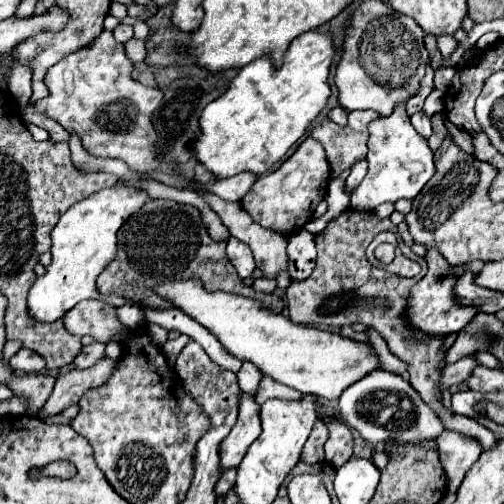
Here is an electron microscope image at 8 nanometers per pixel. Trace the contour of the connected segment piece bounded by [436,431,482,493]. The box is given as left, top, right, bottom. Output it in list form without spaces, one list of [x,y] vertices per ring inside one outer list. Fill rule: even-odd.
[[[444,431],[438,439],[440,461],[448,477],[448,491],[456,493],[468,469],[478,461],[482,447],[472,437],[464,437],[456,431]]]

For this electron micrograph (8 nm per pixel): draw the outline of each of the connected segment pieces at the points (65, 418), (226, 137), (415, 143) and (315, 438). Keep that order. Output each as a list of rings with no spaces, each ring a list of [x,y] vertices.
[[[72,405],[59,414],[45,419],[45,422],[47,424],[70,424],[74,417],[76,417],[76,415],[78,414],[78,411],[78,405]]]
[[[310,31],[292,41],[280,67],[272,69],[268,57],[260,57],[242,67],[228,91],[208,103],[200,115],[200,137],[194,141],[198,163],[218,181],[246,171],[264,175],[290,151],[306,133],[310,121],[324,109],[330,97],[328,73],[332,57],[330,37]]]
[[[396,105],[388,117],[378,117],[368,125],[368,173],[364,181],[352,193],[350,207],[356,211],[374,211],[380,203],[396,203],[398,199],[414,199],[420,189],[436,173],[434,153],[428,147],[428,141],[420,137],[406,113],[406,105]]]
[[[318,421],[302,449],[302,461],[304,463],[320,463],[324,461],[324,443],[328,439],[328,427],[324,425],[324,421]]]

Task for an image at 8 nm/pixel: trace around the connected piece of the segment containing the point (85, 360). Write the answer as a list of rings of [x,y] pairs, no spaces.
[[[92,343],[92,345],[84,347],[74,361],[76,369],[88,369],[88,367],[96,365],[96,361],[104,359],[104,347],[106,347],[104,343]]]

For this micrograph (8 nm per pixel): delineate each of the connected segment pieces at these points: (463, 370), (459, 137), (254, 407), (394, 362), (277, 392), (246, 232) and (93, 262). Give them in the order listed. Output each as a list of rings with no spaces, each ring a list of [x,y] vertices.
[[[464,357],[458,363],[446,365],[444,373],[440,377],[440,393],[444,393],[448,387],[452,387],[454,383],[464,383],[470,375],[470,371],[476,367],[478,363],[474,361],[474,357]]]
[[[446,120],[445,126],[454,143],[458,145],[461,149],[463,149],[466,153],[475,157],[473,154],[471,136],[463,129],[460,129],[454,124],[450,123],[450,121],[448,120]]]
[[[242,395],[238,421],[230,435],[220,443],[220,469],[236,469],[260,431],[260,405],[252,397]]]
[[[368,329],[368,331],[366,331],[366,335],[370,337],[370,343],[372,343],[374,349],[379,355],[382,369],[407,378],[408,373],[406,363],[398,359],[398,357],[390,352],[382,336],[378,335],[378,331]]]
[[[264,375],[262,377],[262,385],[260,385],[260,391],[256,395],[256,401],[262,405],[266,403],[268,399],[282,398],[288,400],[299,400],[303,397],[303,393],[293,389],[292,387],[286,387],[282,383],[276,383],[272,377]]]
[[[200,193],[200,195],[202,195],[202,197],[206,199],[206,203],[218,213],[218,217],[222,219],[222,223],[228,227],[230,235],[236,237],[236,239],[240,239],[240,241],[244,241],[246,245],[250,245],[250,249],[252,249],[252,253],[254,253],[254,259],[256,259],[256,267],[264,271],[264,277],[274,279],[280,269],[288,269],[288,255],[286,255],[286,245],[288,245],[288,241],[282,237],[282,233],[276,233],[276,231],[258,227],[258,225],[248,217],[248,213],[240,207],[240,203],[228,203],[228,201],[224,201],[224,199],[220,199],[220,197],[212,195],[212,193]]]
[[[118,183],[116,187],[102,189],[78,201],[60,217],[60,221],[52,231],[52,247],[50,247],[52,261],[46,267],[46,273],[38,277],[32,289],[28,291],[28,313],[36,321],[40,323],[58,321],[66,311],[70,311],[76,303],[84,299],[98,299],[114,307],[122,307],[128,303],[118,295],[98,293],[96,277],[102,273],[102,269],[112,261],[116,253],[116,231],[132,213],[136,213],[146,203],[146,199],[148,195],[144,191],[130,189]]]

